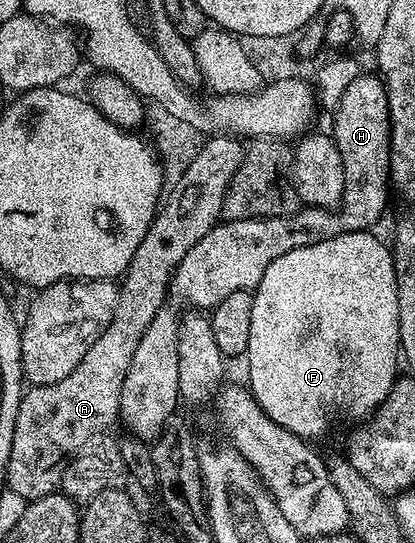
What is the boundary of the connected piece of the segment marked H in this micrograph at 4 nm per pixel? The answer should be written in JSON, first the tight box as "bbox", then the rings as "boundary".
{"bbox":[167,72,391,311],"boundary":[[[362,72],[343,91],[343,99],[339,99],[337,108],[332,110],[333,129],[331,136],[339,147],[339,155],[343,159],[343,199],[339,206],[341,214],[336,217],[336,212],[328,209],[314,209],[312,207],[298,208],[297,212],[289,213],[286,217],[252,217],[242,221],[222,220],[195,247],[183,255],[183,259],[173,270],[173,280],[169,283],[167,294],[170,302],[177,305],[194,305],[197,311],[212,311],[216,305],[223,303],[227,295],[244,289],[256,290],[257,284],[263,279],[263,271],[279,259],[279,255],[287,255],[287,251],[295,251],[299,247],[311,247],[311,243],[319,243],[324,237],[334,237],[342,231],[365,231],[381,217],[385,204],[389,201],[389,189],[391,193],[391,174],[389,172],[389,104],[385,94],[385,82],[380,76],[372,72]]]}

